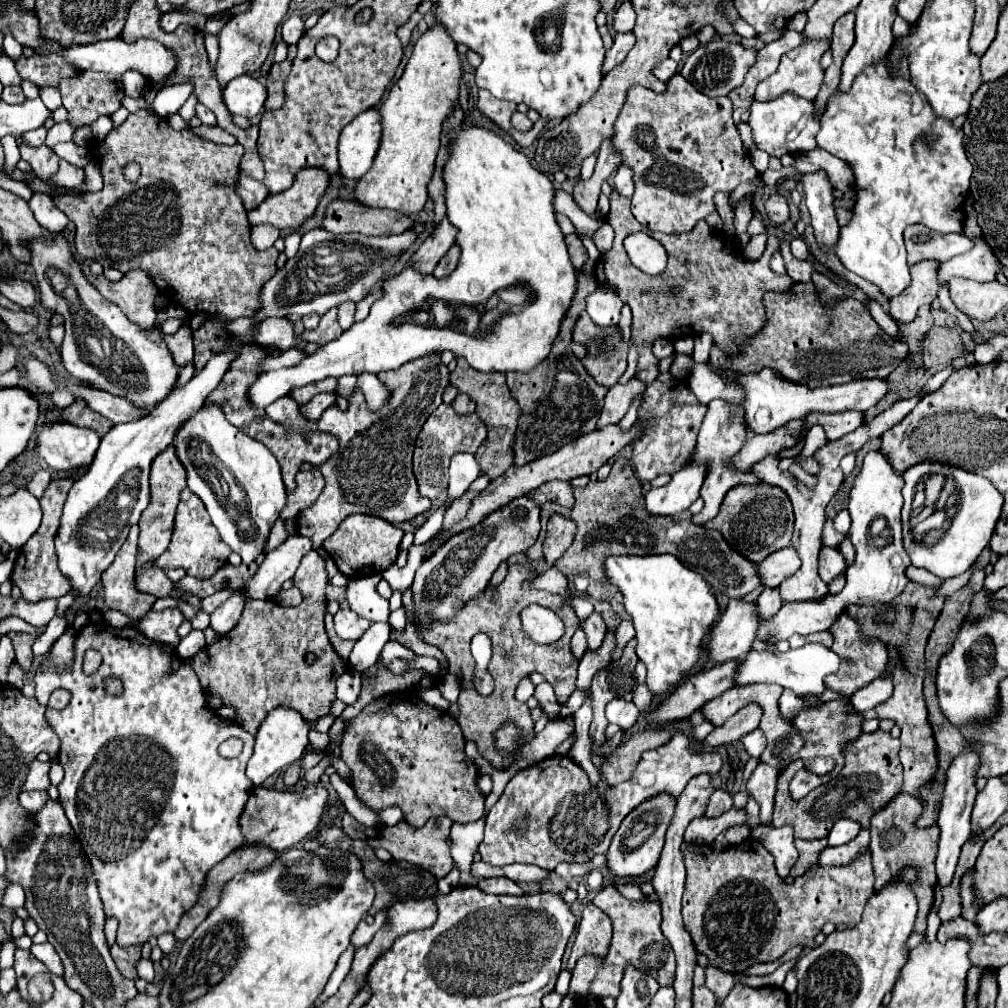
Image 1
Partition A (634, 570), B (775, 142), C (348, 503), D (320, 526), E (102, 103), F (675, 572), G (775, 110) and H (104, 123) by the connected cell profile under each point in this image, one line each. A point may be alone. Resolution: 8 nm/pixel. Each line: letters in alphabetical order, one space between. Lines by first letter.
A F
B G
C D
E
H

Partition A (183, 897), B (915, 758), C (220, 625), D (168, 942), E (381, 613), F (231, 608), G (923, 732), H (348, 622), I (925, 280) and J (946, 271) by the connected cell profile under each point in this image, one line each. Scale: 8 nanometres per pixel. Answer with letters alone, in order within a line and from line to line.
A
B G
C F
D
E
H
I
J

